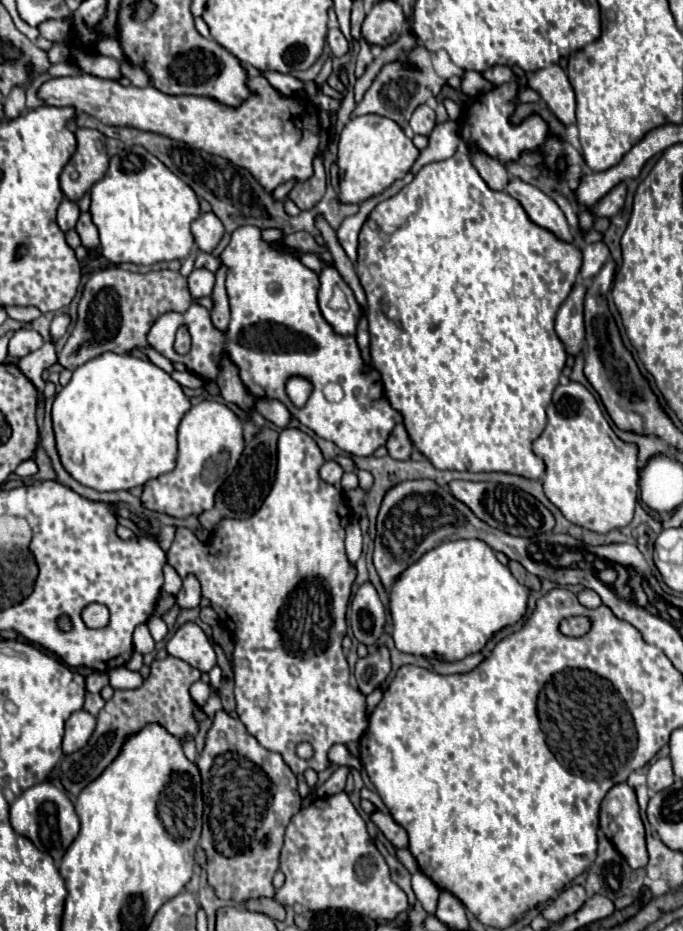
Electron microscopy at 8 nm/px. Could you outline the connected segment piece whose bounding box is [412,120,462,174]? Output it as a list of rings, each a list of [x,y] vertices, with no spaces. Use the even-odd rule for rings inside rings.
[[[448,120],[448,122],[438,124],[432,130],[432,134],[428,136],[428,146],[420,152],[420,156],[416,160],[416,168],[412,168],[412,172],[416,174],[428,162],[440,162],[440,160],[450,158],[456,152],[460,140],[462,140],[460,126],[456,122]]]

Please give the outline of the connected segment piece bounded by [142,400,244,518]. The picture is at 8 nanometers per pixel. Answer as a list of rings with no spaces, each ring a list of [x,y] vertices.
[[[204,400],[192,406],[178,426],[176,468],[144,484],[142,504],[148,510],[166,512],[176,518],[186,518],[190,514],[198,516],[204,510],[210,510],[214,506],[216,490],[236,468],[242,450],[244,450],[244,422],[226,404]]]

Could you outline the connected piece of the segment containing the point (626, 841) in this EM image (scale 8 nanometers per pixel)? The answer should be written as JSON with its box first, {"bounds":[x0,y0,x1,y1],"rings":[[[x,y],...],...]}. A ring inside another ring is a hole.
{"bounds":[600,782,648,868],"rings":[[[626,782],[608,790],[600,806],[600,828],[626,858],[630,868],[646,866],[648,852],[644,844],[644,824],[638,812],[636,794]],[[610,804],[620,804],[620,810],[612,812]]]}

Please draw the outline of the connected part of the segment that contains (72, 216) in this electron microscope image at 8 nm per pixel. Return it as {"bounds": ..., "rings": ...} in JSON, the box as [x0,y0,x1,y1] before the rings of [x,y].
{"bounds":[56,200,78,232],"rings":[[[62,200],[60,206],[58,206],[58,216],[56,216],[56,224],[62,232],[68,232],[76,226],[78,222],[78,204],[76,202],[70,202],[70,200]]]}

